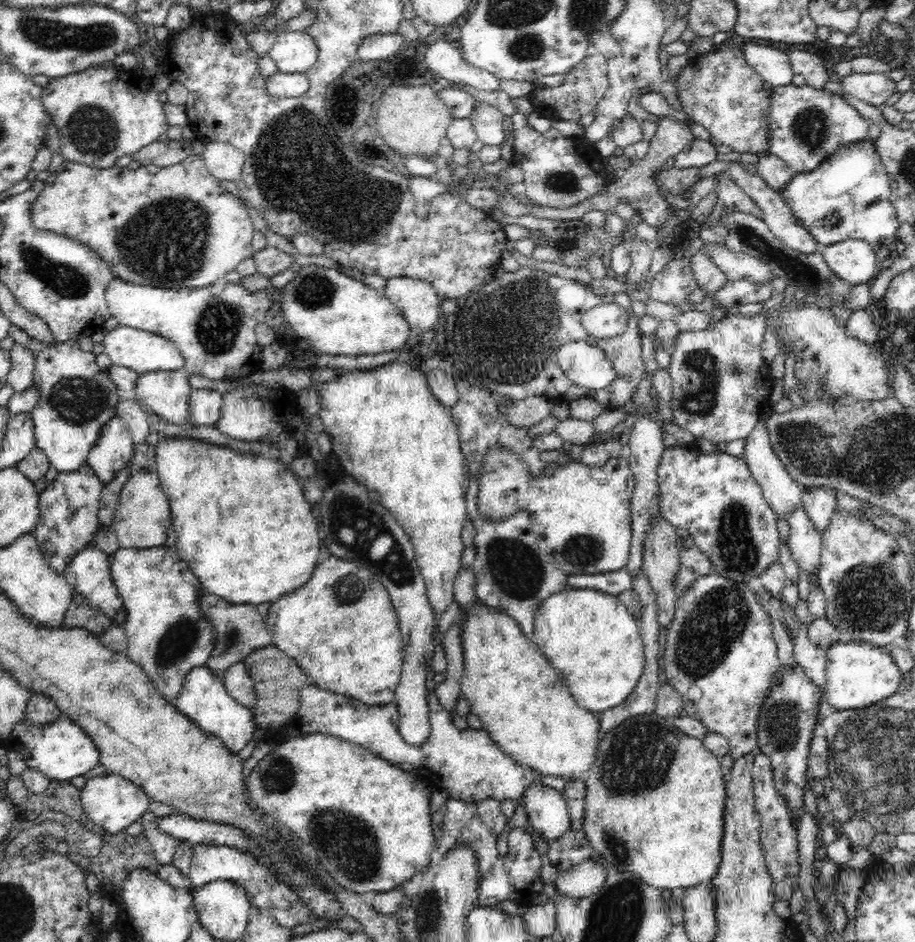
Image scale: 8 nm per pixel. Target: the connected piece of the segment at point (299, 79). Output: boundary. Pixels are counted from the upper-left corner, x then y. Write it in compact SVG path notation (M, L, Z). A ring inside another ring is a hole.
M276 73L266 80L267 93L276 98L301 97L312 89L310 73Z

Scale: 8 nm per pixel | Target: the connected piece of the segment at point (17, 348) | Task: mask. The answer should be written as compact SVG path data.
M14 344L11 350L12 369L7 377L7 385L14 392L22 392L31 388L35 370L34 354L23 345Z

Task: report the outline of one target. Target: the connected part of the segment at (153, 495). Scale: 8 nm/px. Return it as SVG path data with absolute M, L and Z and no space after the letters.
M135 469L121 490L114 520L110 526L117 534L119 545L133 549L162 547L171 524L173 520L169 498L160 486L155 469Z

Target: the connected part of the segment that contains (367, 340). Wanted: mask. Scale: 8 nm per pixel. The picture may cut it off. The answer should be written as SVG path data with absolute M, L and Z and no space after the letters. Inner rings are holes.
M318 264L304 265L296 273L293 280L290 280L279 295L279 302L282 306L282 313L286 323L290 325L294 333L304 341L310 343L312 350L334 356L346 355L357 357L371 354L371 356L382 352L398 352L406 349L406 342L409 340L410 325L394 306L386 295L380 291L370 288L361 280L338 271L338 269L326 268Z

